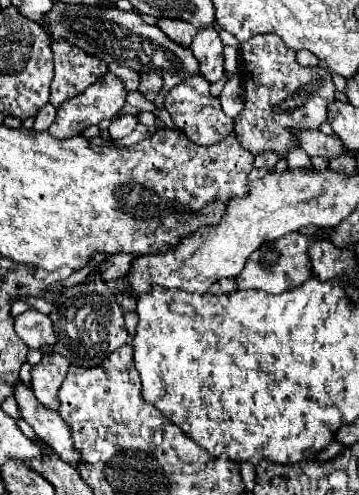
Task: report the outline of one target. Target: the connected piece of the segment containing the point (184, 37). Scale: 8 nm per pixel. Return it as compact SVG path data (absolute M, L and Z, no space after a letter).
M161 18L157 22L157 26L177 44L181 46L189 46L191 44L191 24L189 22L179 22L179 20L169 20L169 18Z

